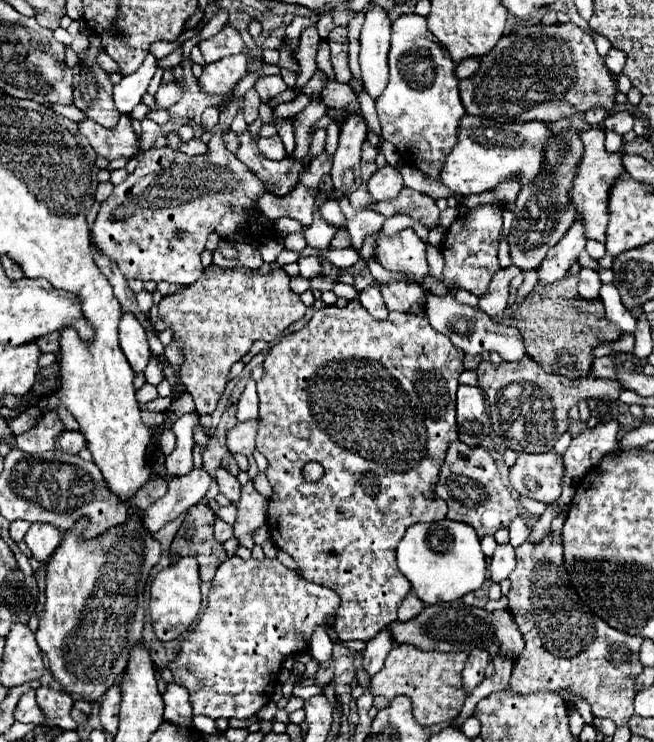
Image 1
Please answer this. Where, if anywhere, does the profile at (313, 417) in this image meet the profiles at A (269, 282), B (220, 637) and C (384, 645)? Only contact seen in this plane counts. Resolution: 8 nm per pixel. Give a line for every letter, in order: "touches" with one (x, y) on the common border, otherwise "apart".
A: touches (279, 337)
B: touches (324, 587)
C: touches (376, 634)

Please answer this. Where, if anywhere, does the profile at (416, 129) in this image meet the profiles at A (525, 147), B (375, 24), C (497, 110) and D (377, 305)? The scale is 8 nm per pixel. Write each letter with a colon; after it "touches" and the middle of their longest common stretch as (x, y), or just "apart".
A: touches (451, 147)
B: touches (387, 63)
C: touches (459, 98)
D: apart

